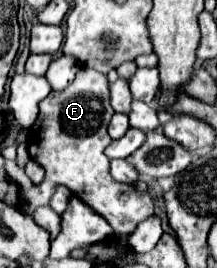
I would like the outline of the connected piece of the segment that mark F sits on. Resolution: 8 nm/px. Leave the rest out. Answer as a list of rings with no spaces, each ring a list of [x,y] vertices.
[[[90,68],[78,70],[74,82],[68,88],[64,88],[60,92],[50,92],[40,102],[40,114],[38,114],[34,126],[30,128],[26,144],[28,144],[28,152],[30,152],[32,160],[36,160],[46,170],[46,178],[42,180],[42,184],[32,186],[28,192],[22,192],[22,196],[20,196],[22,212],[32,216],[40,206],[50,204],[50,198],[54,196],[58,186],[66,186],[84,204],[88,204],[92,210],[96,210],[100,216],[104,216],[110,222],[110,226],[114,228],[116,234],[132,232],[142,220],[146,220],[148,216],[154,214],[154,202],[152,202],[150,194],[138,192],[132,184],[118,184],[110,176],[110,166],[108,166],[110,160],[104,154],[104,150],[112,142],[112,138],[108,136],[108,122],[110,122],[112,114],[114,114],[114,110],[110,106],[108,80],[106,80],[106,76],[102,72],[96,72],[96,70],[90,70]]]

